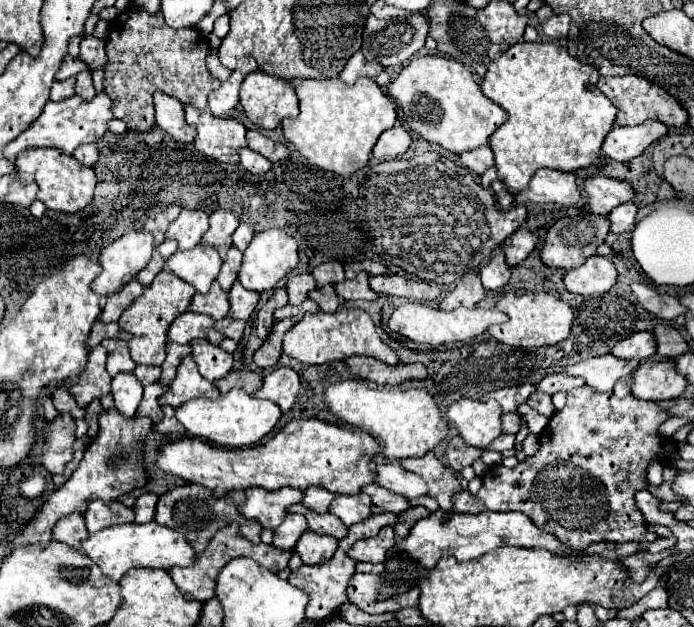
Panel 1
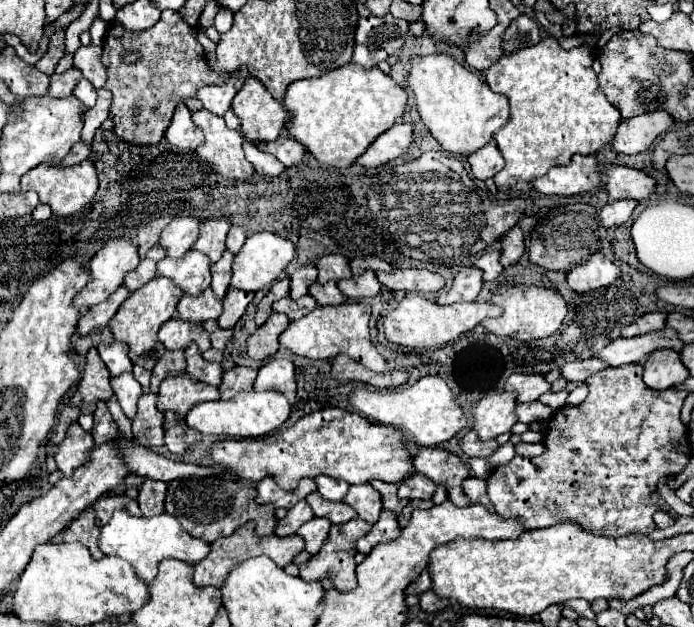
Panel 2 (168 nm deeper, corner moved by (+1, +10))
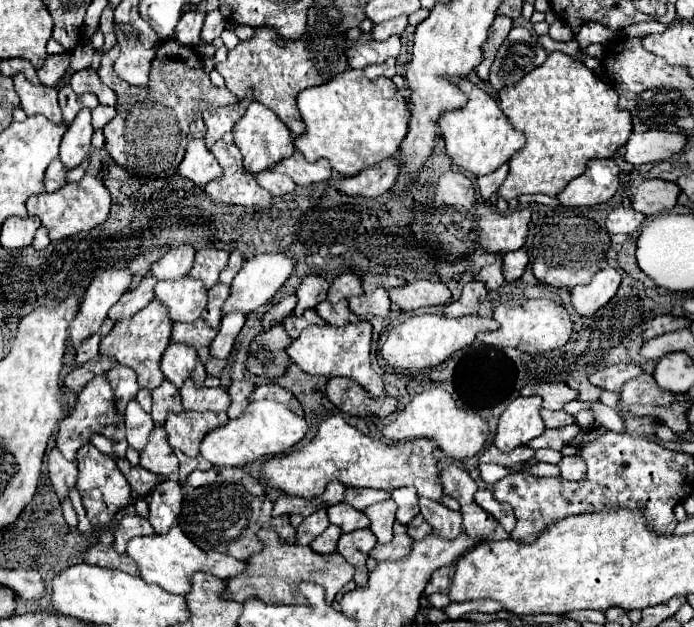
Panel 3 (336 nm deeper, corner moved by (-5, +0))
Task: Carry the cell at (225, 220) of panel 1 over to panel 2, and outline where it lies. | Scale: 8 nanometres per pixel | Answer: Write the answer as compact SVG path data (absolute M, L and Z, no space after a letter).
M205 220L199 228L199 238L193 244L193 250L203 252L211 262L217 262L225 252L225 238L229 228L229 220Z

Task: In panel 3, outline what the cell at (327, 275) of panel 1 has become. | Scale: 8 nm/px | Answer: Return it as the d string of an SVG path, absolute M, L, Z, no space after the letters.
M343 272L337 278L333 278L329 292L327 292L327 300L329 302L339 302L343 298L351 298L351 296L361 296L363 288L361 288L361 278L353 272Z

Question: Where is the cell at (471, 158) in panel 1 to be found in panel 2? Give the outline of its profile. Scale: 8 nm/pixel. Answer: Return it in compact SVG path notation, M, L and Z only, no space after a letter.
M489 142L485 148L477 150L475 154L471 154L467 158L469 166L471 166L471 174L479 180L487 180L487 178L493 178L501 166L503 166L503 156L501 152L497 150L495 142Z

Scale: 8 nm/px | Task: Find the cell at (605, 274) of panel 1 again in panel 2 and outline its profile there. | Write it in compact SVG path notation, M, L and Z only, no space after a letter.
M601 252L593 254L587 264L579 264L567 274L567 282L575 292L597 290L613 284L617 278L619 278L619 266Z

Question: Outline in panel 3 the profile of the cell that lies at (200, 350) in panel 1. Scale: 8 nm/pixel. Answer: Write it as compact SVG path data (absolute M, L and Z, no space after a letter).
M187 380L181 388L181 398L183 398L183 408L185 410L195 410L195 412L221 412L229 408L229 394L225 388L205 388L205 386L195 386L193 380Z

